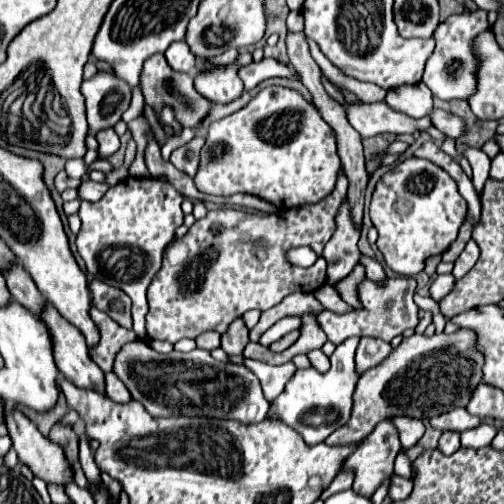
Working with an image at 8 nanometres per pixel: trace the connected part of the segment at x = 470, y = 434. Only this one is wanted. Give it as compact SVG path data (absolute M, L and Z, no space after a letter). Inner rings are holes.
M480 424L478 428L462 432L460 440L464 448L480 448L480 446L488 446L494 440L496 432L498 428L494 424Z

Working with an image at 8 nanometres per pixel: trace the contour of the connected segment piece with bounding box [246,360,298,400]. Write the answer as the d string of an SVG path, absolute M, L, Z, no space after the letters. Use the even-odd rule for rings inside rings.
M246 360L246 366L260 378L264 396L268 400L274 400L278 394L282 394L286 382L298 370L292 362L284 364L284 366L270 366L270 364L264 364L264 362L258 362L258 360Z

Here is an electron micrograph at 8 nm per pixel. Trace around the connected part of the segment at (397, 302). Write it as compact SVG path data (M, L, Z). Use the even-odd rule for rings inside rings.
M364 278L358 284L358 300L362 310L350 310L346 314L336 314L330 310L322 310L318 314L318 326L326 332L332 344L340 344L352 336L372 336L390 342L394 336L400 336L408 328L418 326L419 308L414 302L416 280L414 278L386 278L384 282L372 282Z

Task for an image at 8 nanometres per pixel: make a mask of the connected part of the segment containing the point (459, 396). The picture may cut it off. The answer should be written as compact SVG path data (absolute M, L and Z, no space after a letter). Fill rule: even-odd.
M458 330L454 334L434 334L432 338L424 334L414 334L404 338L398 348L394 348L388 358L362 374L356 394L354 394L354 414L348 426L332 432L326 438L330 446L350 446L360 442L372 432L372 426L380 418L410 416L428 418L428 390L430 390L430 418L450 412L454 408L466 406L472 398L474 388L480 384L480 354L472 346L472 330Z

